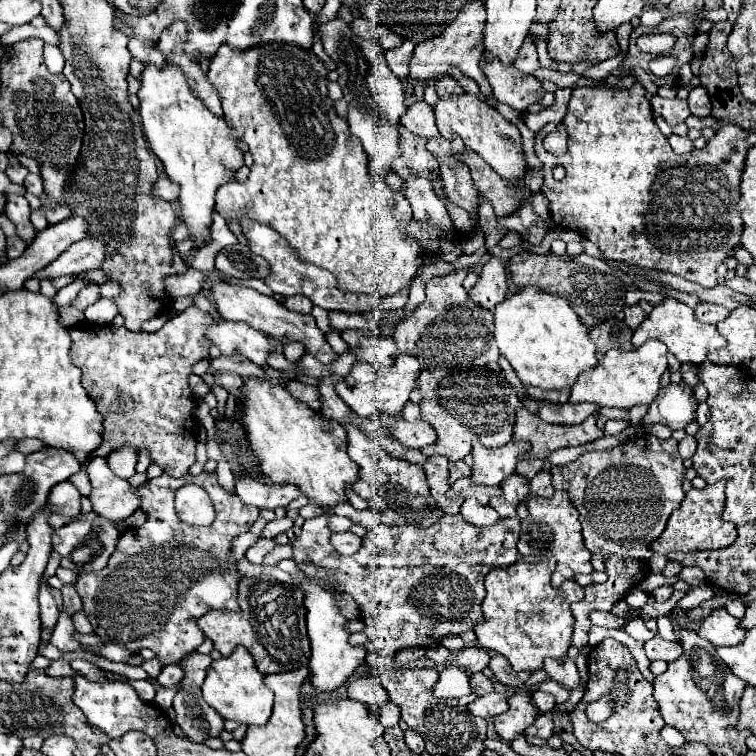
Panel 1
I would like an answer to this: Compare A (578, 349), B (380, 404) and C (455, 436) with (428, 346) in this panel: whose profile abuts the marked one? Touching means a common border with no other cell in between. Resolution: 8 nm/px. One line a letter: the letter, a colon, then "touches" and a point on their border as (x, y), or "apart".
A: touches (493, 335)
B: touches (414, 357)
C: touches (459, 365)

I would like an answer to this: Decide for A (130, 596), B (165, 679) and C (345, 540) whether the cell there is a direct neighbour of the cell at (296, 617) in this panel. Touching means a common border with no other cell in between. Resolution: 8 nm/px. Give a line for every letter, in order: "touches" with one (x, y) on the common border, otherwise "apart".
A: touches (220, 608)
B: apart
C: apart

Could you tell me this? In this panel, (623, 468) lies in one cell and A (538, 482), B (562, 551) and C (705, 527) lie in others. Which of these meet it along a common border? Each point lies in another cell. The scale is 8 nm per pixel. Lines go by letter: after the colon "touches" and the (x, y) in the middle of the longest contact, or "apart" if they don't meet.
A: touches (551, 480)
B: touches (578, 518)
C: touches (665, 525)

